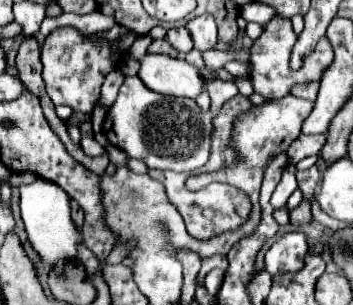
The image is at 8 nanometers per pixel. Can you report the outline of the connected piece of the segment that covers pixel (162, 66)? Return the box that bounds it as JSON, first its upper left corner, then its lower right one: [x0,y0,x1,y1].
[138,53,204,99]

